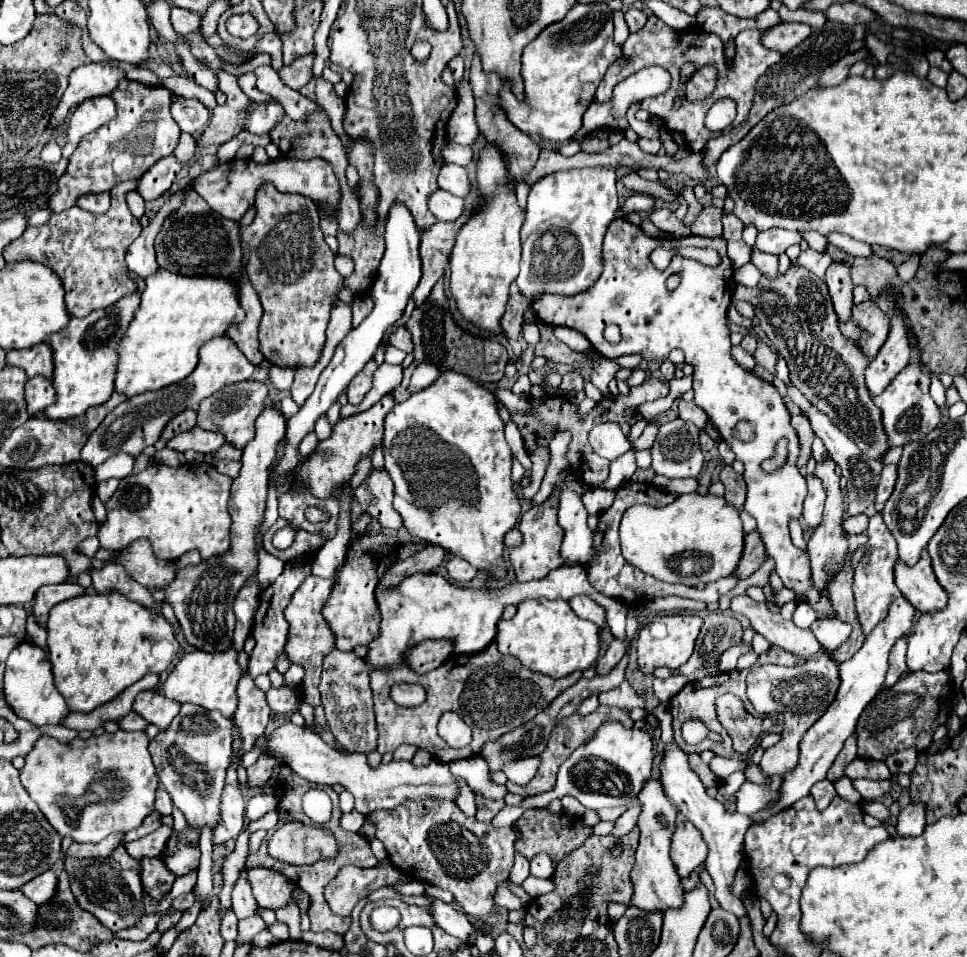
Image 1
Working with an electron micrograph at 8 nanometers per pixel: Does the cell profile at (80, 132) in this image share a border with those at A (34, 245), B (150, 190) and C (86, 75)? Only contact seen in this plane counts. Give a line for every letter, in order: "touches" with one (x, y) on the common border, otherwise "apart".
A: apart
B: apart
C: touches (92, 97)

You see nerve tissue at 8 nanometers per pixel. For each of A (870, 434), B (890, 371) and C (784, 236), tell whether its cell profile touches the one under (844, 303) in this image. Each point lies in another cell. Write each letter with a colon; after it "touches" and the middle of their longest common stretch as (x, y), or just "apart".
A: touches (831, 298)
B: apart
C: apart

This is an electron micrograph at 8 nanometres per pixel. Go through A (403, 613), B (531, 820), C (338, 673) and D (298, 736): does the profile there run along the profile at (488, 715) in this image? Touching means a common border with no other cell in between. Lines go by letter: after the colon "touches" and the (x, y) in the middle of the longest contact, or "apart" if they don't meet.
A: touches (476, 652)
B: apart
C: touches (373, 710)
D: touches (441, 761)

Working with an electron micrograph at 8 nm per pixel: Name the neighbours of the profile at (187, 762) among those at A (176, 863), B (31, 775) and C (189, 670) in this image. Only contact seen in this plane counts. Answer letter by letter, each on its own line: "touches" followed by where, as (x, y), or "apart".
A: touches (194, 827)
B: touches (154, 763)
C: touches (208, 709)

